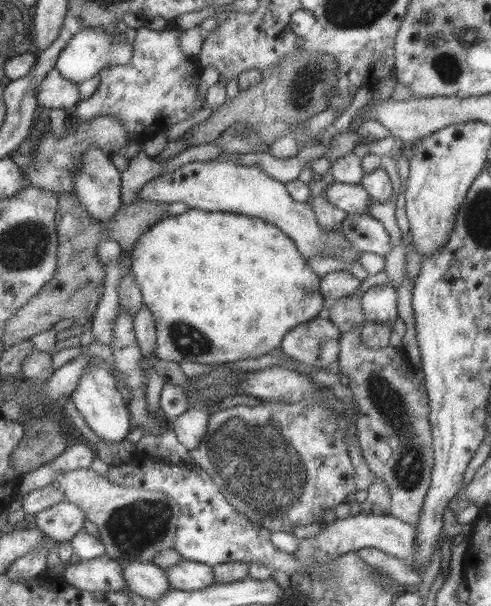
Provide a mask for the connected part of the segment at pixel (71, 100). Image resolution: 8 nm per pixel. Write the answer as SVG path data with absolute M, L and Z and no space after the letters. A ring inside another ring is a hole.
M51 69L37 88L35 88L35 101L43 108L69 108L79 102L79 86L65 80L59 71Z

